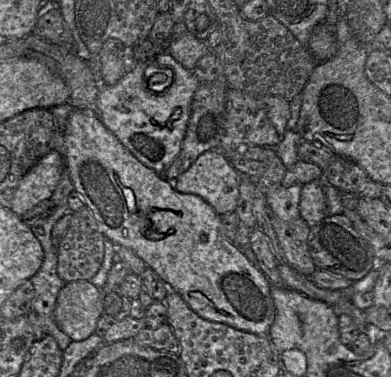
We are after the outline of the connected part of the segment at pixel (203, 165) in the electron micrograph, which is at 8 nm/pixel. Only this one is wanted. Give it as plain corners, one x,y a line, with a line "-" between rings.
219,149
208,150
202,153
185,172
175,179
173,187
180,193
201,197
217,214
222,215
236,210
241,177
242,175

